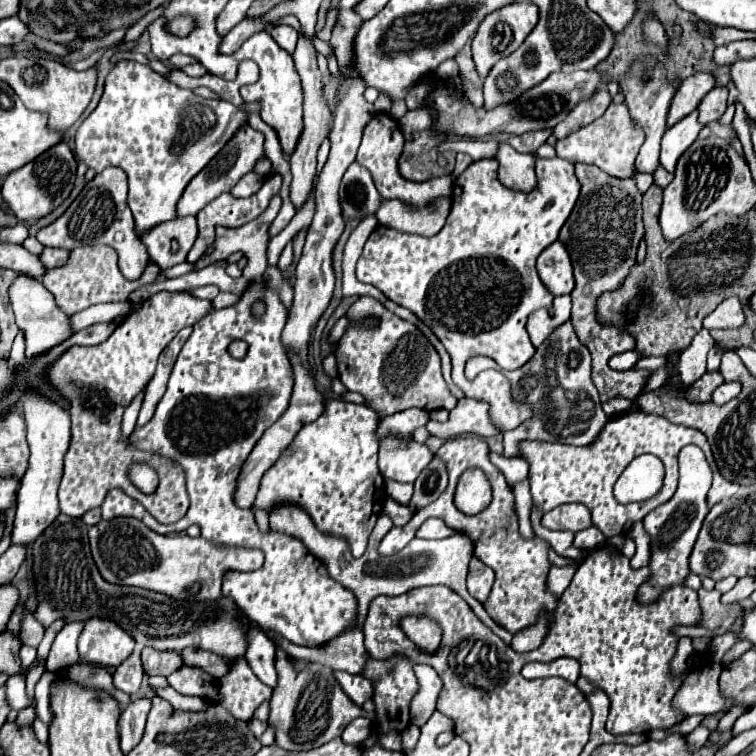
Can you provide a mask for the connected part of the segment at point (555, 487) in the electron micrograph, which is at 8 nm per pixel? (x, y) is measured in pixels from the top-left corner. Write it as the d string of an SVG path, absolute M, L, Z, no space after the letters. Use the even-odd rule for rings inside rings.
M628 411L616 419L610 419L608 425L604 427L602 435L598 437L598 441L588 445L588 447L572 447L572 445L560 445L560 443L536 443L536 441L532 441L532 443L522 443L522 457L530 465L532 499L544 513L558 507L558 505L582 503L590 509L592 523L610 539L614 535L626 535L636 521L642 521L652 509L666 503L674 495L676 483L678 483L678 453L684 445L690 445L690 443L698 445L704 451L706 459L714 471L714 483L707 494L708 506L711 508L718 501L736 495L738 485L726 481L720 475L720 471L714 463L711 446L698 429L674 425L662 415L644 413L644 411ZM642 453L652 453L664 463L664 467L668 469L666 471L666 483L654 499L646 499L642 503L622 505L614 499L612 487L614 487L616 479L620 477L620 473L624 471L624 467L636 455L642 455Z

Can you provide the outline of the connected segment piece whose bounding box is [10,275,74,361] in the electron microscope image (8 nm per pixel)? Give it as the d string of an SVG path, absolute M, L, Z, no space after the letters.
M18 275L10 287L10 301L16 315L16 325L22 329L26 339L28 361L48 353L52 347L60 345L74 333L70 327L70 315L58 309L58 305L54 303L54 295L50 295L50 291L38 279L32 279L32 277L26 279L26 275Z

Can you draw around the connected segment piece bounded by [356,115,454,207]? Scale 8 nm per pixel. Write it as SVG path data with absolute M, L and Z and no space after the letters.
M376 115L366 125L366 131L364 131L362 145L358 149L356 161L360 165L364 165L372 173L374 183L376 183L376 189L382 195L382 199L402 199L404 203L418 207L418 205L426 205L426 203L430 203L430 201L434 201L438 197L452 195L452 187L454 187L452 175L436 177L436 179L422 181L422 183L414 183L414 181L402 179L402 175L398 173L398 157L402 153L402 147L404 147L404 137L402 137L396 121L390 119L388 115Z

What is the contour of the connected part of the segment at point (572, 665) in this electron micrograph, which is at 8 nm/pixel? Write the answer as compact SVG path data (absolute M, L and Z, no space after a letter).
M556 659L550 663L528 663L522 669L522 675L526 679L538 679L538 677L562 677L570 683L576 683L580 675L580 663L576 659Z

